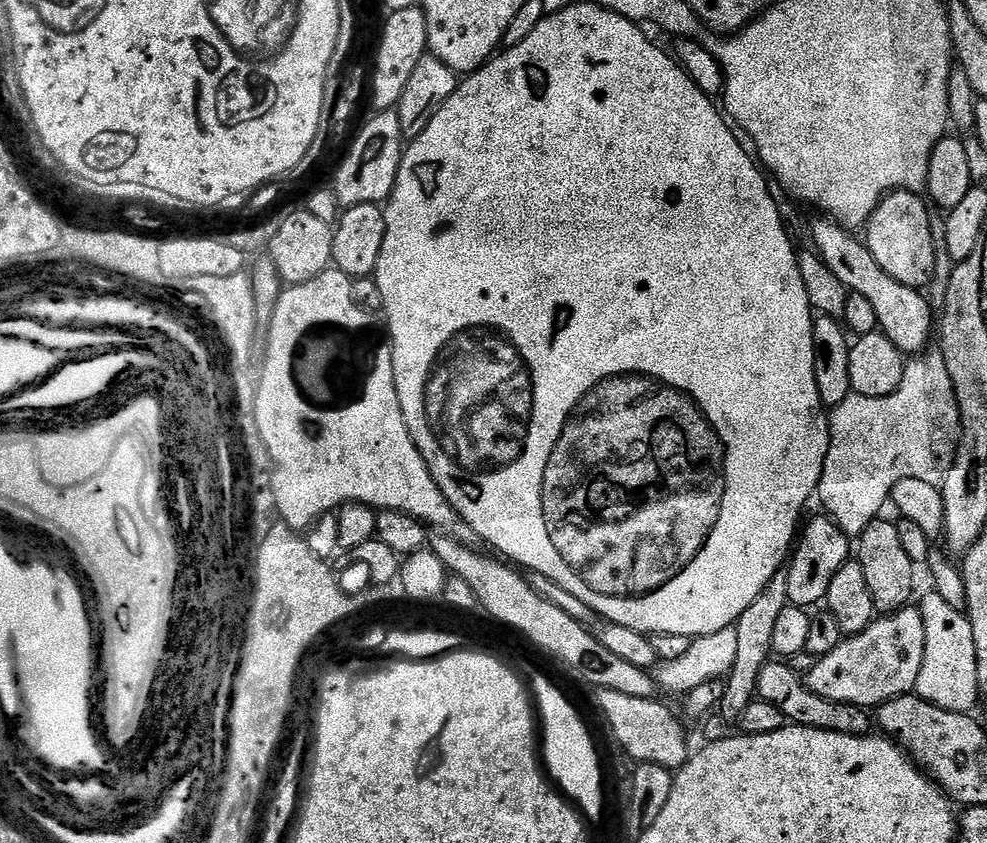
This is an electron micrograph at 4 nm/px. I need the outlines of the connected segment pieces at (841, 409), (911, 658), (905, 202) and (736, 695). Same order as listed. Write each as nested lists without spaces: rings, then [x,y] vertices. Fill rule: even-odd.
[[[925,350],[907,361],[902,382],[894,394],[882,398],[866,398],[849,394],[828,416],[830,450],[822,470],[818,500],[824,503],[823,511],[849,538],[858,538],[872,520],[891,501],[894,486],[902,478],[918,478],[921,482],[939,485],[952,467],[956,447],[960,441],[960,415],[950,370],[946,370],[944,356],[938,350]]]
[[[914,606],[900,608],[894,613],[877,617],[866,630],[858,635],[845,637],[830,654],[819,657],[815,666],[806,675],[805,684],[812,693],[829,698],[830,701],[850,702],[851,705],[876,708],[895,697],[909,695],[915,689],[924,654],[925,626],[920,610]]]
[[[890,192],[881,200],[866,225],[866,243],[874,262],[898,282],[911,288],[927,289],[936,272],[938,240],[932,237],[932,220],[928,217],[929,205],[923,195],[915,192]]]
[[[781,570],[774,574],[774,578],[770,578],[766,590],[762,590],[762,594],[758,594],[758,598],[754,598],[754,602],[750,602],[750,606],[746,606],[744,613],[736,620],[734,627],[738,646],[735,647],[733,666],[724,680],[724,693],[718,709],[718,716],[726,723],[735,725],[740,719],[742,710],[746,710],[746,706],[750,706],[750,702],[757,699],[758,674],[773,655],[774,625],[778,614],[782,614],[782,610],[787,607],[789,607],[788,573]]]

